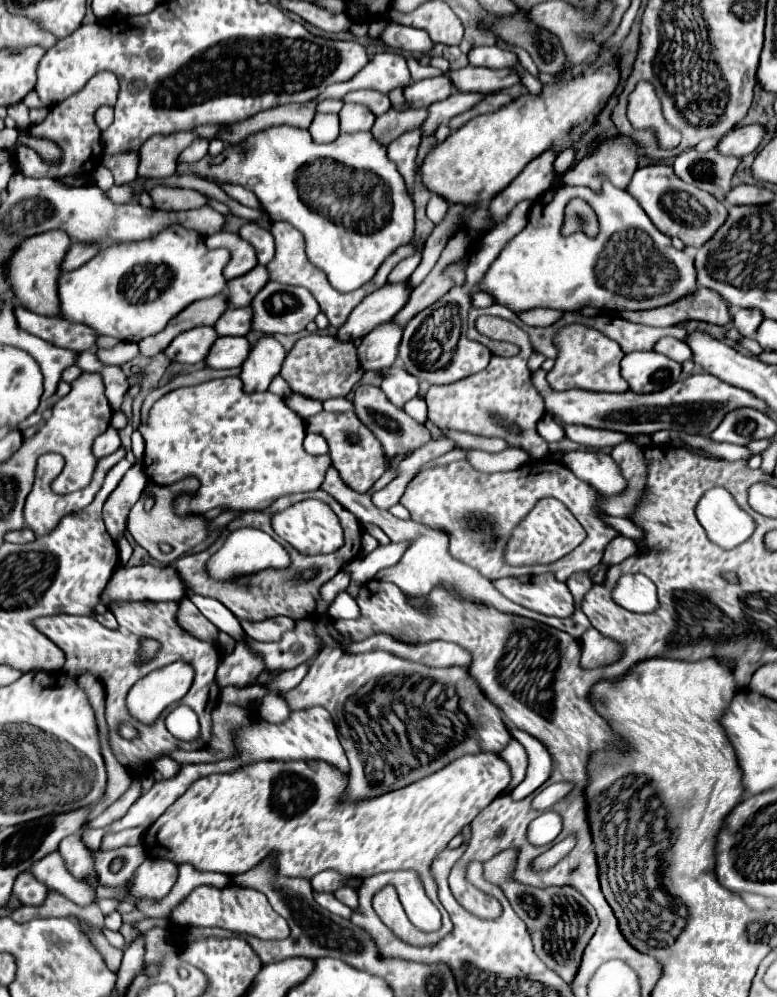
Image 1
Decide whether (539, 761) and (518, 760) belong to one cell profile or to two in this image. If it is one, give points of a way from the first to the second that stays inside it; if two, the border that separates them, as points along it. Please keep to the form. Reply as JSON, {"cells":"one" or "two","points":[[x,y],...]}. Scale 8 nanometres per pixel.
{"cells":"two","points":[[508,791],[512,791],[518,784],[522,783],[529,766],[529,758],[525,746],[522,746],[519,740],[513,739]]}

